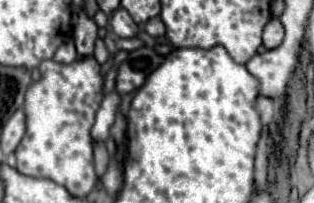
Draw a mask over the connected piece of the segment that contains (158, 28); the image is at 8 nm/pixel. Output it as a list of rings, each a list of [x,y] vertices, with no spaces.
[[[153,17],[151,21],[147,21],[147,23],[143,25],[143,29],[145,29],[151,37],[161,37],[161,35],[165,35],[165,25],[163,25],[163,21],[161,21],[159,17]]]

